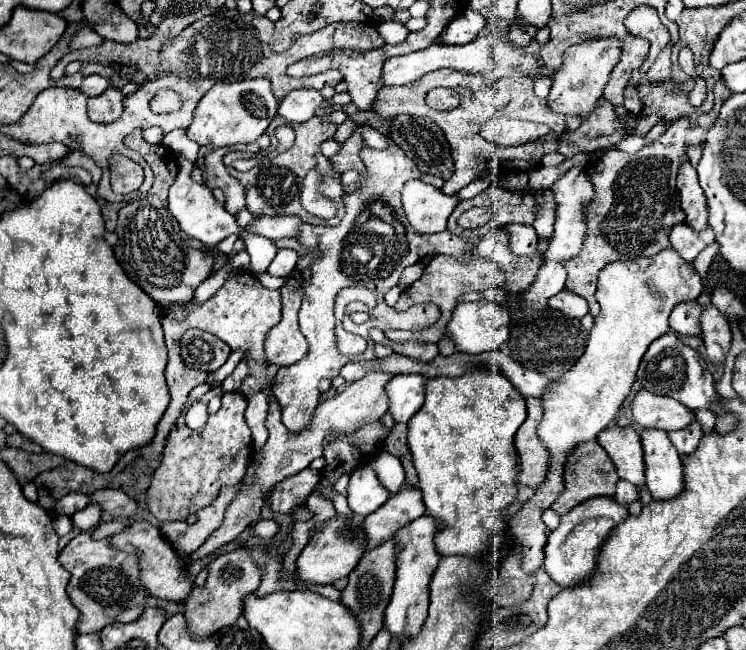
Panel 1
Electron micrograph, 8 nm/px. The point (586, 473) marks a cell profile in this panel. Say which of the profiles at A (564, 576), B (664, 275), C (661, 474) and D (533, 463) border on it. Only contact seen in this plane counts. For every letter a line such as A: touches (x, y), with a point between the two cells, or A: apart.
A: touches (586, 500)
B: touches (565, 467)
C: apart
D: apart

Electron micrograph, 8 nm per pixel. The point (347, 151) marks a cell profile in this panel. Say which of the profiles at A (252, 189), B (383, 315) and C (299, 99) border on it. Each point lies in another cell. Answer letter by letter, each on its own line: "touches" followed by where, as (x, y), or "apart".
A: touches (332, 168)
B: touches (362, 162)
C: apart

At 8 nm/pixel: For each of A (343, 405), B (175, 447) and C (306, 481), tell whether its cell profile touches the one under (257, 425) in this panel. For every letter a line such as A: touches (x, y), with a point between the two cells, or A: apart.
A: touches (265, 426)
B: touches (247, 423)
C: apart

